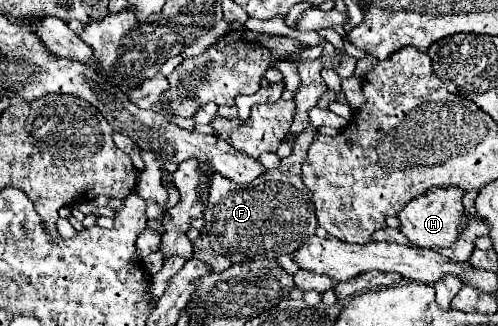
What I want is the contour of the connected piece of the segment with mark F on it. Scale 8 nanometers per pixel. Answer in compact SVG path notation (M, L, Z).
M314 127L302 131L294 141L292 155L282 159L280 167L268 169L262 177L252 181L252 185L232 185L232 181L212 175L208 207L204 209L204 227L210 237L210 247L216 253L232 259L234 263L274 259L294 253L306 237L314 235L318 225L314 201L310 189L302 183L300 167L316 133L318 131Z

